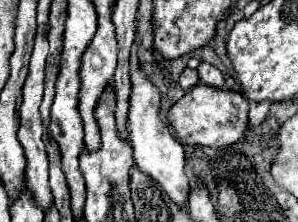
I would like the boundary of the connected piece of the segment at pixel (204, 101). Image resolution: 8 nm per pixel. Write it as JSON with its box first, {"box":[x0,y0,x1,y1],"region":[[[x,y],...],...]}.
{"box":[168,85,248,147],"region":[[[194,85],[180,101],[168,111],[168,121],[178,139],[186,145],[226,147],[236,143],[248,129],[248,101],[238,91],[224,91],[210,85]]]}

